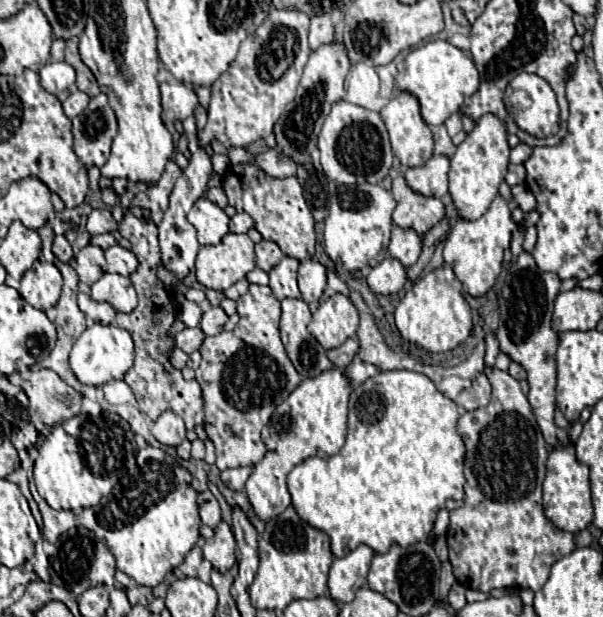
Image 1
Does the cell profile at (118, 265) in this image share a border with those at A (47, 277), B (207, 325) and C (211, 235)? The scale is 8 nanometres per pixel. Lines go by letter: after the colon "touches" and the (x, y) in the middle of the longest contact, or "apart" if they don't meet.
A: apart
B: apart
C: apart

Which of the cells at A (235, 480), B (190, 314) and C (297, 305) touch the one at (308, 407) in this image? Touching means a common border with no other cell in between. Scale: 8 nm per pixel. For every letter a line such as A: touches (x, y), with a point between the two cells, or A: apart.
A: touches (247, 478)
B: apart
C: touches (317, 374)

